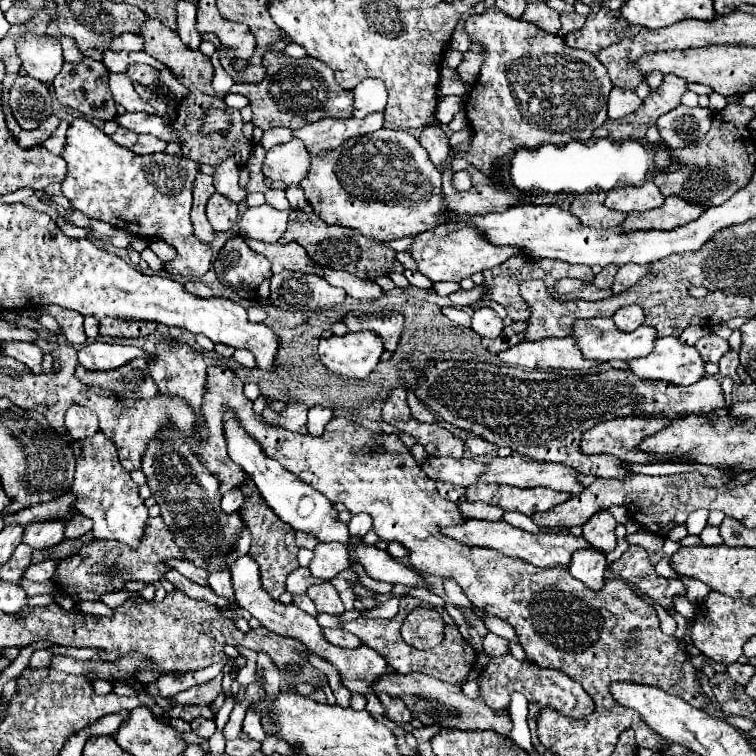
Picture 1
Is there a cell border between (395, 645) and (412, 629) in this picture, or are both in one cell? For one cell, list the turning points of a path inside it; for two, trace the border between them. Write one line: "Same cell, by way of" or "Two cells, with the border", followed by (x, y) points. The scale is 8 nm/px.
Two cells, with the border (408, 611), (407, 617), (403, 620), (400, 629), (401, 636), (411, 646), (423, 651), (436, 648), (444, 640), (445, 621), (438, 609)

